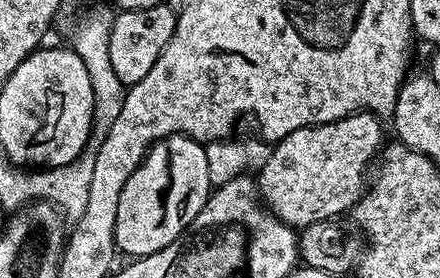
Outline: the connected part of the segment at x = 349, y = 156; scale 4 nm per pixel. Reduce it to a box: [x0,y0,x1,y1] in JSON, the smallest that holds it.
[255,111,382,227]

